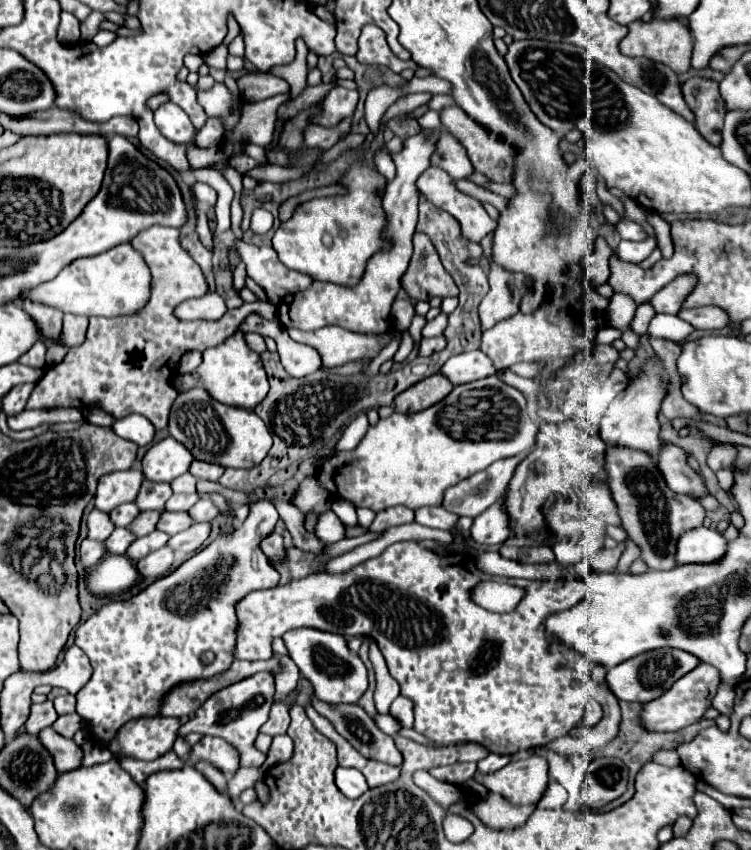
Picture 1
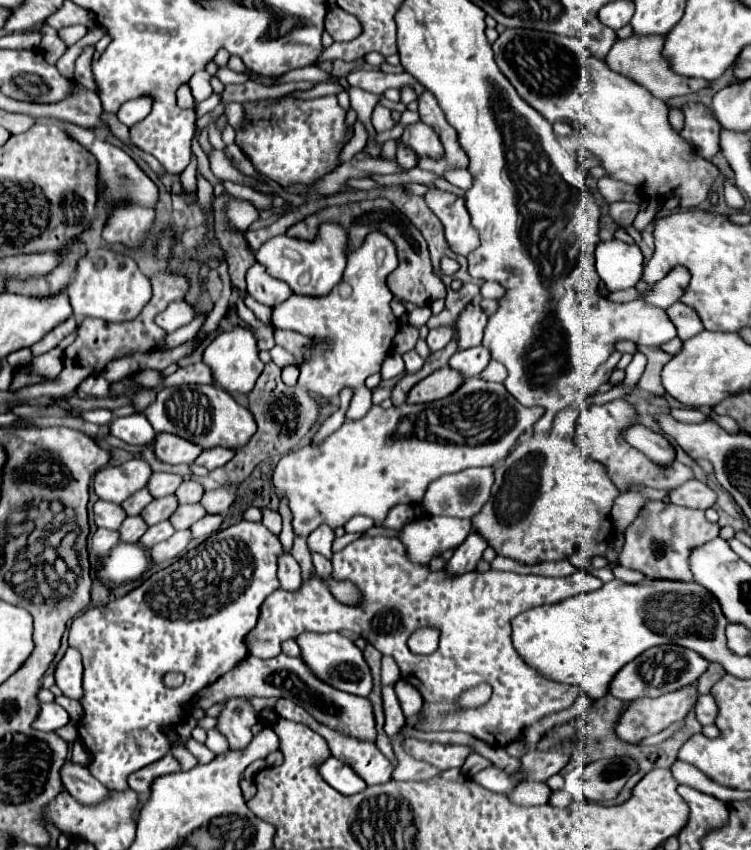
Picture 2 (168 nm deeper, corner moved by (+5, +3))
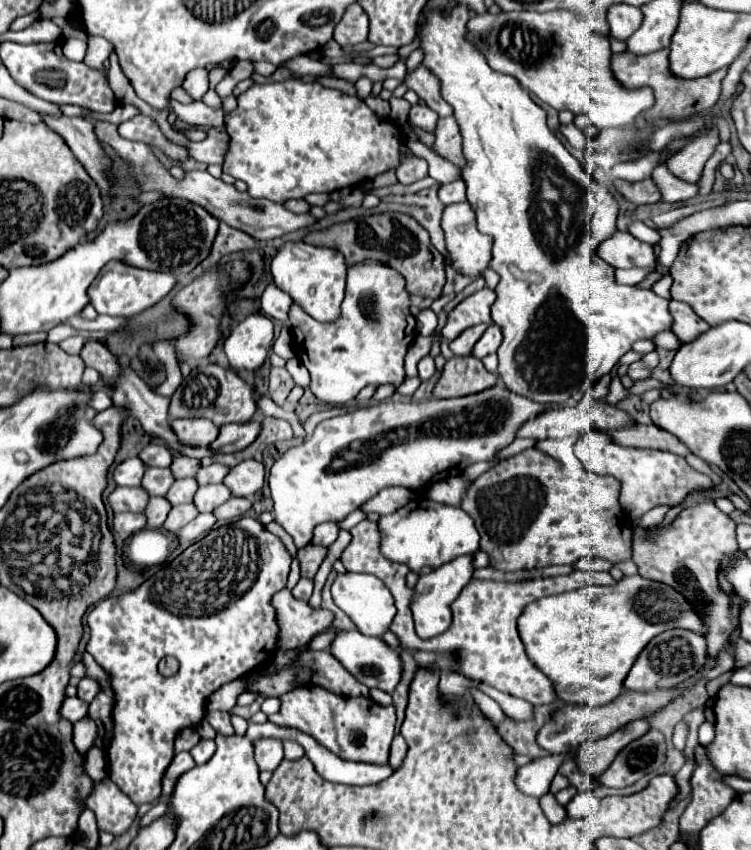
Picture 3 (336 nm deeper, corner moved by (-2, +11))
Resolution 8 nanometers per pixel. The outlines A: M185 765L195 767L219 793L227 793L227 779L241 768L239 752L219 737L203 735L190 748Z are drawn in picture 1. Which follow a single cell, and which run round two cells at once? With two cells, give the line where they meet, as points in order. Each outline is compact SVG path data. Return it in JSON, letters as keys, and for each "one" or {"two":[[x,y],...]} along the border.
{"A":{"two":[[195,766],[201,760],[207,761],[228,776]]}}

